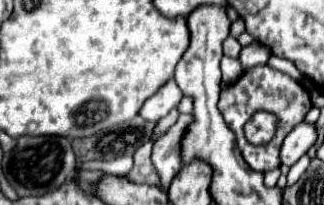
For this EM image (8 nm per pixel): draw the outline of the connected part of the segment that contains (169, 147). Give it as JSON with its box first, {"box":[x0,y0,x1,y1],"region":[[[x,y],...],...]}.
{"box":[151,115,191,189],"region":[[[179,115],[177,123],[157,139],[157,143],[153,145],[153,153],[151,153],[151,161],[153,167],[159,175],[159,183],[163,189],[167,189],[171,185],[171,179],[177,175],[181,161],[179,161],[179,141],[181,135],[187,127],[187,123],[191,123],[191,115]]]}

